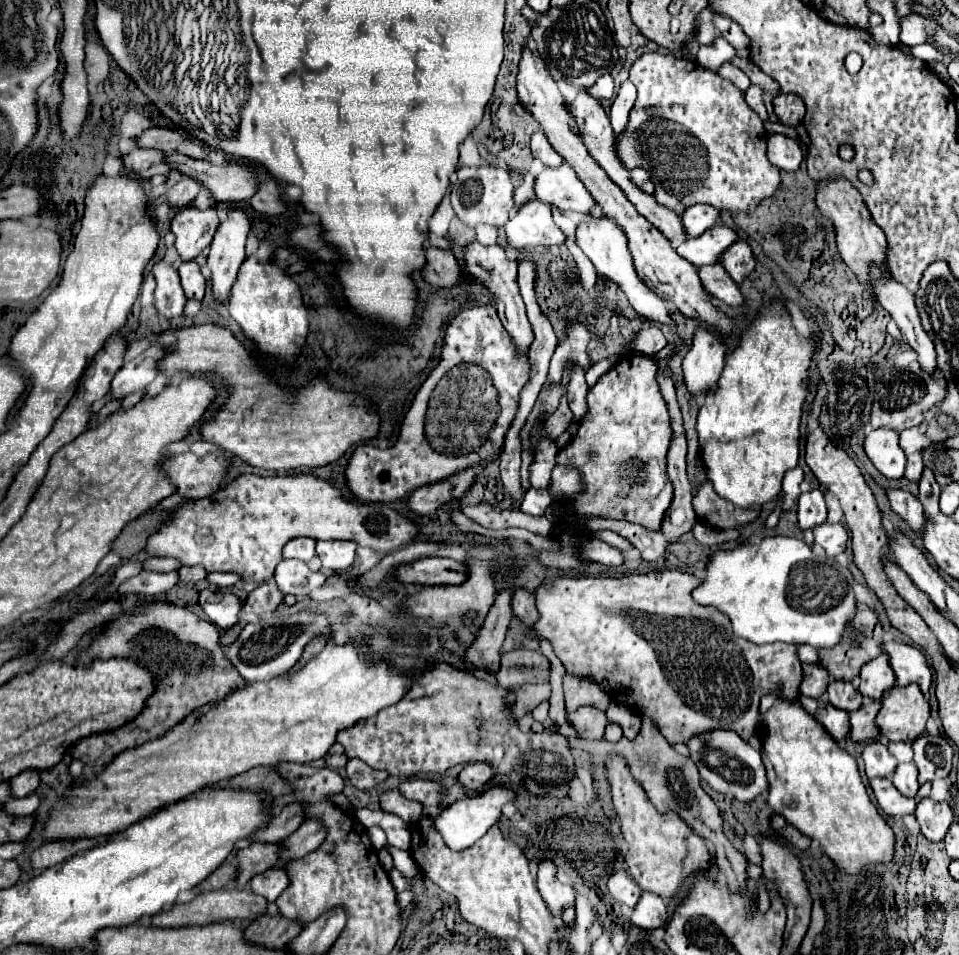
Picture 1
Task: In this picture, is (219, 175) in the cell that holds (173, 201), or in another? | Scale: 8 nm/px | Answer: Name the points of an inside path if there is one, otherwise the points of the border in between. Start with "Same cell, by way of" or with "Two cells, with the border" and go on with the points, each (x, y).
Two cells, with the border (170, 171), (180, 172), (186, 174), (188, 177), (194, 177), (194, 179), (196, 181), (199, 181), (199, 184), (202, 184), (202, 186)

